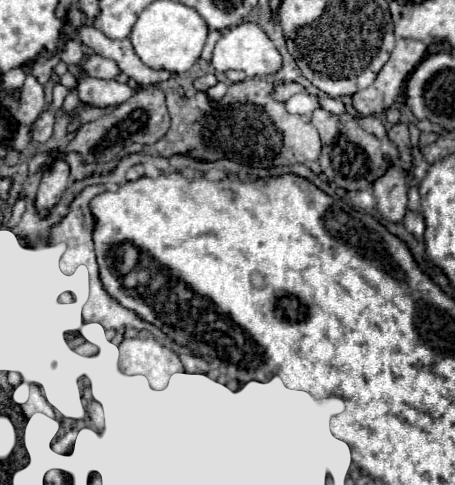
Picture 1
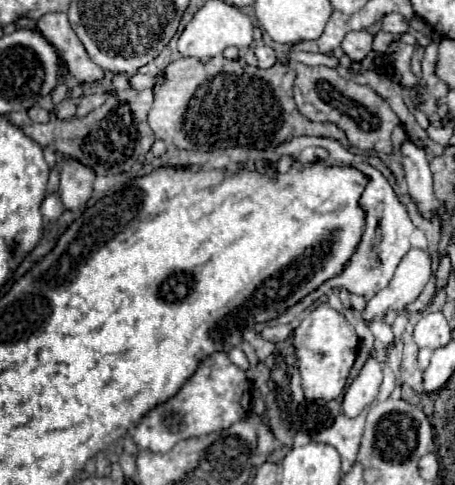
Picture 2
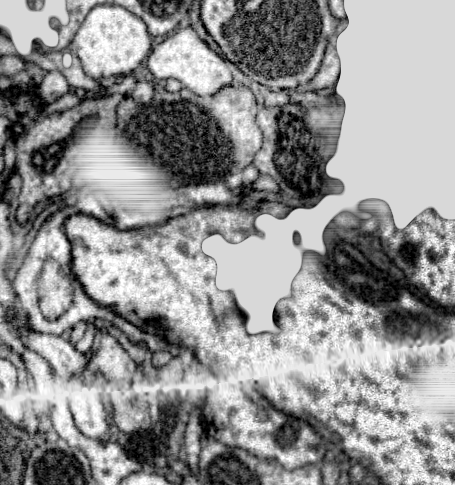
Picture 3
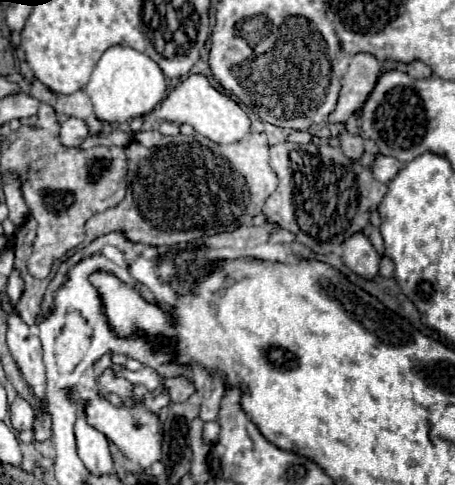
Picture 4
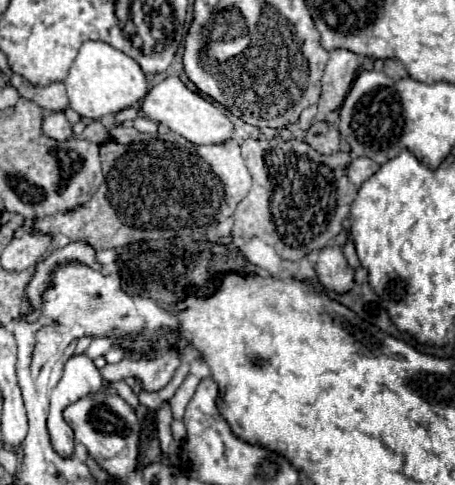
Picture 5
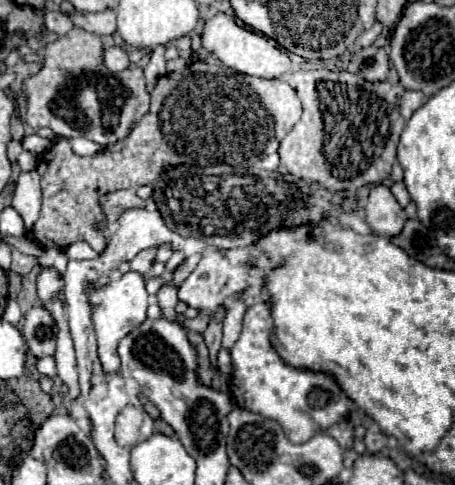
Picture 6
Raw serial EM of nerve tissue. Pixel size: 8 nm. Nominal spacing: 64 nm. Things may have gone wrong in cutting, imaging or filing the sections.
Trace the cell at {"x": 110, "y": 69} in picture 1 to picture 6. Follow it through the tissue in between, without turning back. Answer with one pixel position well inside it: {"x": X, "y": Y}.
{"x": 116, "y": 59}

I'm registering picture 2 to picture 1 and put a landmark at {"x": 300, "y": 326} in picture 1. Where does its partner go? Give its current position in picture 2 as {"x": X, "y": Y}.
{"x": 169, "y": 303}

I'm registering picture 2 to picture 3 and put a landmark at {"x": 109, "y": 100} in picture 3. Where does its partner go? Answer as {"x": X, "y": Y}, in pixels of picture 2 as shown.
{"x": 297, "y": 64}

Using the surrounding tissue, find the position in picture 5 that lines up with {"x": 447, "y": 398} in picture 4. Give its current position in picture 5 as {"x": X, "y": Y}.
{"x": 418, "y": 402}

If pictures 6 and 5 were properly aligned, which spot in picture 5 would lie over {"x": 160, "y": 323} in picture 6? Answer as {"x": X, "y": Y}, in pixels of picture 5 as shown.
{"x": 111, "y": 391}

